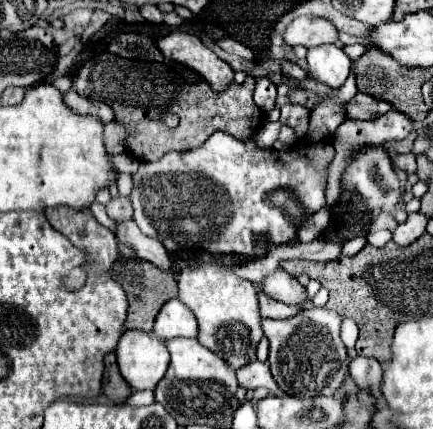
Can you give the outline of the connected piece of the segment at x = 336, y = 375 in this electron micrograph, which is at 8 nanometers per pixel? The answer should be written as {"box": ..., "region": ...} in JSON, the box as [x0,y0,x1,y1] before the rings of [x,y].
{"box":[262,307,348,397],"region":[[[308,307],[290,319],[262,319],[262,331],[270,343],[270,371],[278,387],[292,397],[318,397],[334,395],[346,373],[348,355],[340,339],[342,317],[328,307]]]}

